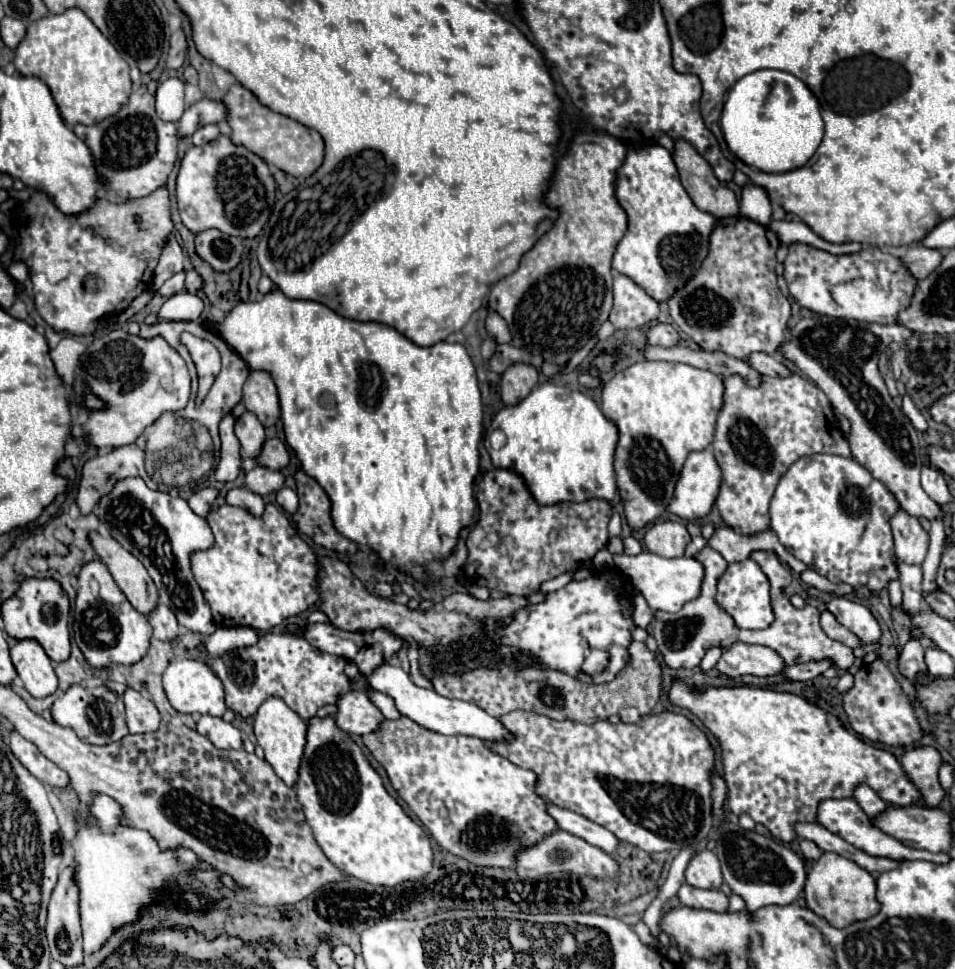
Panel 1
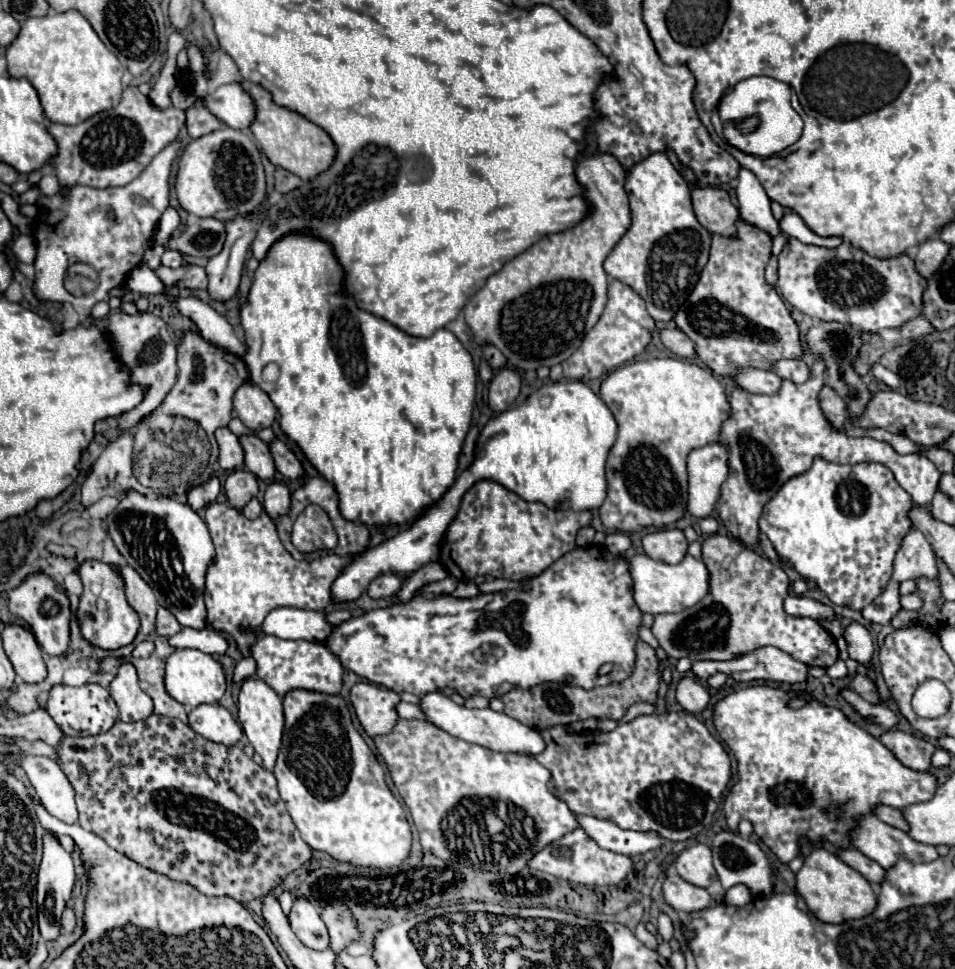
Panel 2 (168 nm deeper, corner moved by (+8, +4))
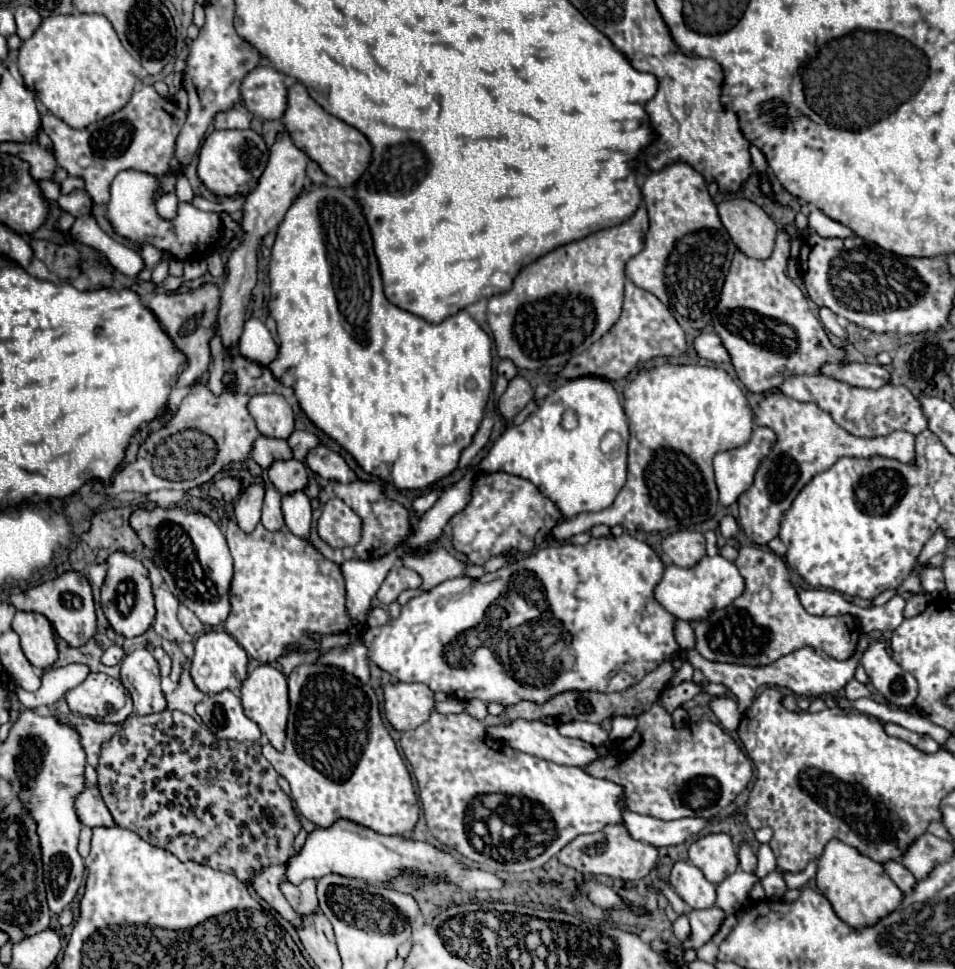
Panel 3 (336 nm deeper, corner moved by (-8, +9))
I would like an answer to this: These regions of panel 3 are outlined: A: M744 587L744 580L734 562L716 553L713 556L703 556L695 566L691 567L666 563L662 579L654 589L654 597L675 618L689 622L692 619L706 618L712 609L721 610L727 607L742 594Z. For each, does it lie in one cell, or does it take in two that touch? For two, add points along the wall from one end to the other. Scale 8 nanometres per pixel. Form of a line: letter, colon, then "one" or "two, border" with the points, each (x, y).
A: one

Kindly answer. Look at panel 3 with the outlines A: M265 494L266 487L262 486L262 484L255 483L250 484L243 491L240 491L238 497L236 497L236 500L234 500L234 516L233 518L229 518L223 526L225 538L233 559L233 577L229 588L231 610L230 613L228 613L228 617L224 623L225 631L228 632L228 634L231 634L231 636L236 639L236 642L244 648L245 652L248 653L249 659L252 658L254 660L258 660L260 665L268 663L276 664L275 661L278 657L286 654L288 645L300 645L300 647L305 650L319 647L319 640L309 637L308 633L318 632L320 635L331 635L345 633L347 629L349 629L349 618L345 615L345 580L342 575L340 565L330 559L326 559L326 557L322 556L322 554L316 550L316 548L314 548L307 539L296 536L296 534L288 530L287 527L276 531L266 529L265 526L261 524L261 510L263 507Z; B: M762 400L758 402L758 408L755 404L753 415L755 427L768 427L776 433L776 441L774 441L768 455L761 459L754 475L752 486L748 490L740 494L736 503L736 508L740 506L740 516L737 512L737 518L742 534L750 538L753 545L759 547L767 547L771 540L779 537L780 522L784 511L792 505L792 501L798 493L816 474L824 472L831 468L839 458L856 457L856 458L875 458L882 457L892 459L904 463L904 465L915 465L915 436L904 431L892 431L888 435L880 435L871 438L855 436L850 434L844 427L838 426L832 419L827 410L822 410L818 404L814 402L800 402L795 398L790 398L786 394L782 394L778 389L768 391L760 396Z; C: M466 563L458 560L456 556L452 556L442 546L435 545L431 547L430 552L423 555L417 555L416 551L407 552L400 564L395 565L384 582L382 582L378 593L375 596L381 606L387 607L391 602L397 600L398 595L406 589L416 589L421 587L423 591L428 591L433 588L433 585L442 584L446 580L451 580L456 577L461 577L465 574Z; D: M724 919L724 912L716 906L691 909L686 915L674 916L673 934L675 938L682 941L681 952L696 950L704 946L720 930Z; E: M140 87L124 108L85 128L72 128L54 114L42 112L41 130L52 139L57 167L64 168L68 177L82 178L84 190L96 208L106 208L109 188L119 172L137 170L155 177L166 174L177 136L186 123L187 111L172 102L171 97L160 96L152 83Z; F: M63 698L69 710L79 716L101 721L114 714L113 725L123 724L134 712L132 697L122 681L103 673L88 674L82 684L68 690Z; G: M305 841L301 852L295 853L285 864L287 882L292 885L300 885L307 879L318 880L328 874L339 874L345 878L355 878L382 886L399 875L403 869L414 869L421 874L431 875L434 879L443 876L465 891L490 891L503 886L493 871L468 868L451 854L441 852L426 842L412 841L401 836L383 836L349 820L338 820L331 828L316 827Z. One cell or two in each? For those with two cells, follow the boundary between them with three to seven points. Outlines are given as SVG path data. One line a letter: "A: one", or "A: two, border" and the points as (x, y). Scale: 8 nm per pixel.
A: two, border (233, 517), (235, 522), (247, 532), (260, 523)
B: one
C: two, border (400, 564), (409, 567), (421, 578), (421, 586)
D: two, border (688, 913), (690, 930), (683, 941)
E: one
F: one
G: one

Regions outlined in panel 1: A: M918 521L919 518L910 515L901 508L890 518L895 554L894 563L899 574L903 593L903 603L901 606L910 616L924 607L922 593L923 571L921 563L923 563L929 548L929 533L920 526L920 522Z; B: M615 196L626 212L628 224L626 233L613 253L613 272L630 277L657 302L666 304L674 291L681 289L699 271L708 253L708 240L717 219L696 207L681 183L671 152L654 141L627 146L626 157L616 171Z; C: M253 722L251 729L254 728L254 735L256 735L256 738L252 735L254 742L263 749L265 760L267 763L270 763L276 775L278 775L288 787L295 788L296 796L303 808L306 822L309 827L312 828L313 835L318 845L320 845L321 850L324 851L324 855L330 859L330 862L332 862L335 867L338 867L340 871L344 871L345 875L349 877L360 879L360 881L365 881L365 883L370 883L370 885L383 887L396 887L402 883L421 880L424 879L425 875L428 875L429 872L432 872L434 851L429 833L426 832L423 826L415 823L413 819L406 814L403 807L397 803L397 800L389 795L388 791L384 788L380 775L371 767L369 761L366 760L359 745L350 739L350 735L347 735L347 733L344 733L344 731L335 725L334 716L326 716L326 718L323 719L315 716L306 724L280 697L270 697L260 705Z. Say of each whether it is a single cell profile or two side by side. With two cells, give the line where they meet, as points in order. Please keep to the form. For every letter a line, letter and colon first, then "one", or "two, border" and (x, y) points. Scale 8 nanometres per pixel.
A: two, border (895, 558), (897, 557), (905, 562), (920, 565)
B: one
C: two, border (307, 724), (306, 742), (300, 759), (299, 771), (296, 775), (295, 787)

